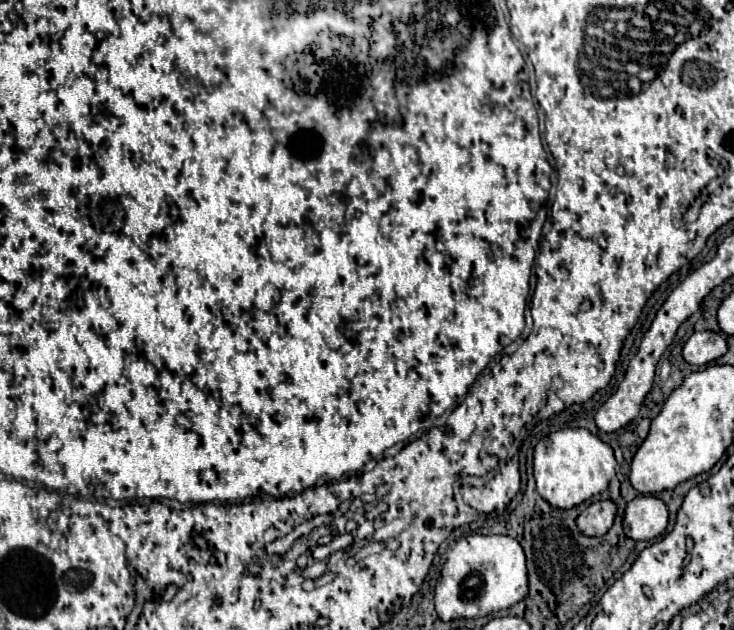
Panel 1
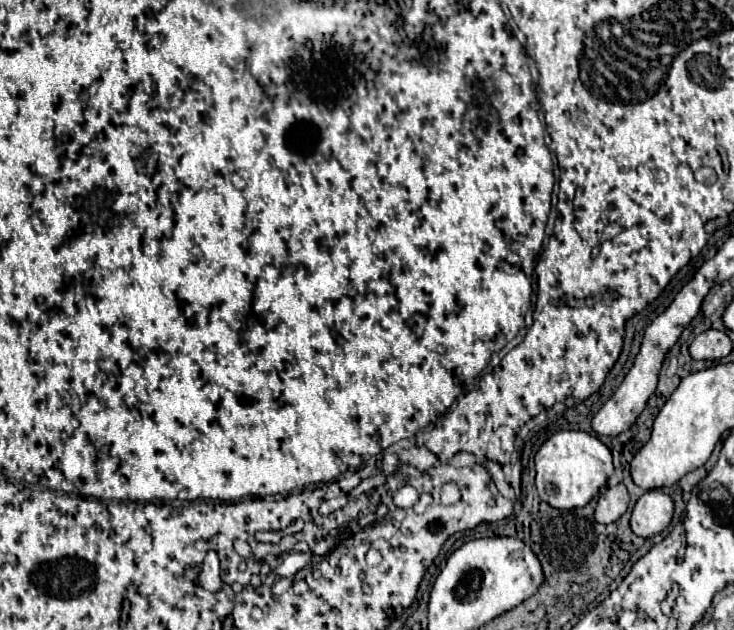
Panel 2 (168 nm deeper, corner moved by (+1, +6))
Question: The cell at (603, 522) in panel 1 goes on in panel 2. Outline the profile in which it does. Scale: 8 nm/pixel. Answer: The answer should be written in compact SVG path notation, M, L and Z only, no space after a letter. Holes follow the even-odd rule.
M623 484L611 486L599 498L599 504L595 510L595 520L603 522L603 524L615 522L627 512L627 506L629 506L629 492L625 490L625 486Z

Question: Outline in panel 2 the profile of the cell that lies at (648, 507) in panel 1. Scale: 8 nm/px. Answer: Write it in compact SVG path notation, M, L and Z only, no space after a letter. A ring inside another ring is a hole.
M649 490L637 500L633 508L631 530L641 538L651 538L671 524L673 510L675 504L671 496L661 490Z

